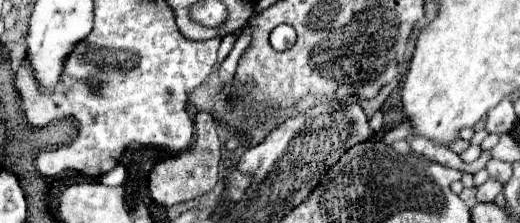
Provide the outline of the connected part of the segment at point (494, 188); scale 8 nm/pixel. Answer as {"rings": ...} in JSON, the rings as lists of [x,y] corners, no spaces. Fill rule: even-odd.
{"rings":[[[488,179],[486,183],[482,183],[482,185],[478,187],[476,197],[478,197],[478,201],[494,201],[494,197],[496,197],[498,193],[502,193],[502,183],[496,181],[496,179]]]}

